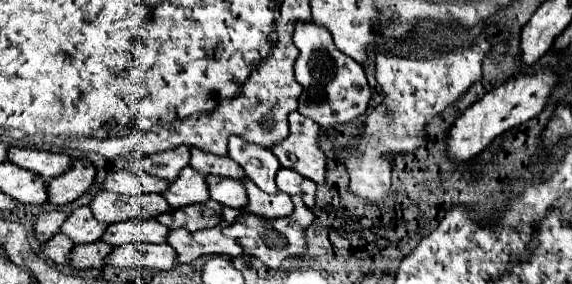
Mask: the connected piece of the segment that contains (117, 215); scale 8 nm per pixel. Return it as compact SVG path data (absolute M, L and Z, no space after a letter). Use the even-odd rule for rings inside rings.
M99 191L91 201L91 211L97 221L103 223L119 223L133 217L151 219L159 213L171 211L163 195L147 193L147 195L119 195L111 191Z

